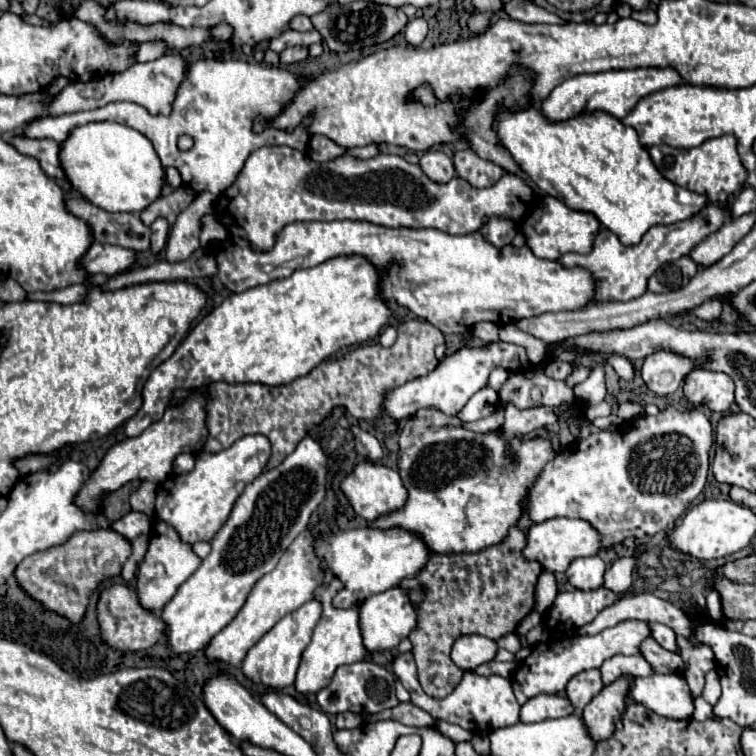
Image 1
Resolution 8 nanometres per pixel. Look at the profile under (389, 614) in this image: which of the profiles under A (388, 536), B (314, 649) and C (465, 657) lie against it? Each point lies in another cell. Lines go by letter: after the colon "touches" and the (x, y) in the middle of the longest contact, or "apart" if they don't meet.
A: touches (379, 592)
B: touches (361, 632)
C: apart

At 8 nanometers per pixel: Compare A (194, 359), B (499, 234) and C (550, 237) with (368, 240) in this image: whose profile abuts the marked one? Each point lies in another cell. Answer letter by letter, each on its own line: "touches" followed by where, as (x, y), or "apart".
A: touches (310, 267)
B: touches (493, 243)
C: touches (537, 256)

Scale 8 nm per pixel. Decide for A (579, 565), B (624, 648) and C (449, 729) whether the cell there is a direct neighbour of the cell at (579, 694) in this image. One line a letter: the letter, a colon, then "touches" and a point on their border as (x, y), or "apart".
A: apart
B: touches (579, 672)
C: apart

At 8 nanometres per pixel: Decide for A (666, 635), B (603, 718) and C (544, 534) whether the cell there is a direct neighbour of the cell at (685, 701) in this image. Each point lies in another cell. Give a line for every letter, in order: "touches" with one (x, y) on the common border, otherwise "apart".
A: apart
B: touches (630, 689)
C: apart

